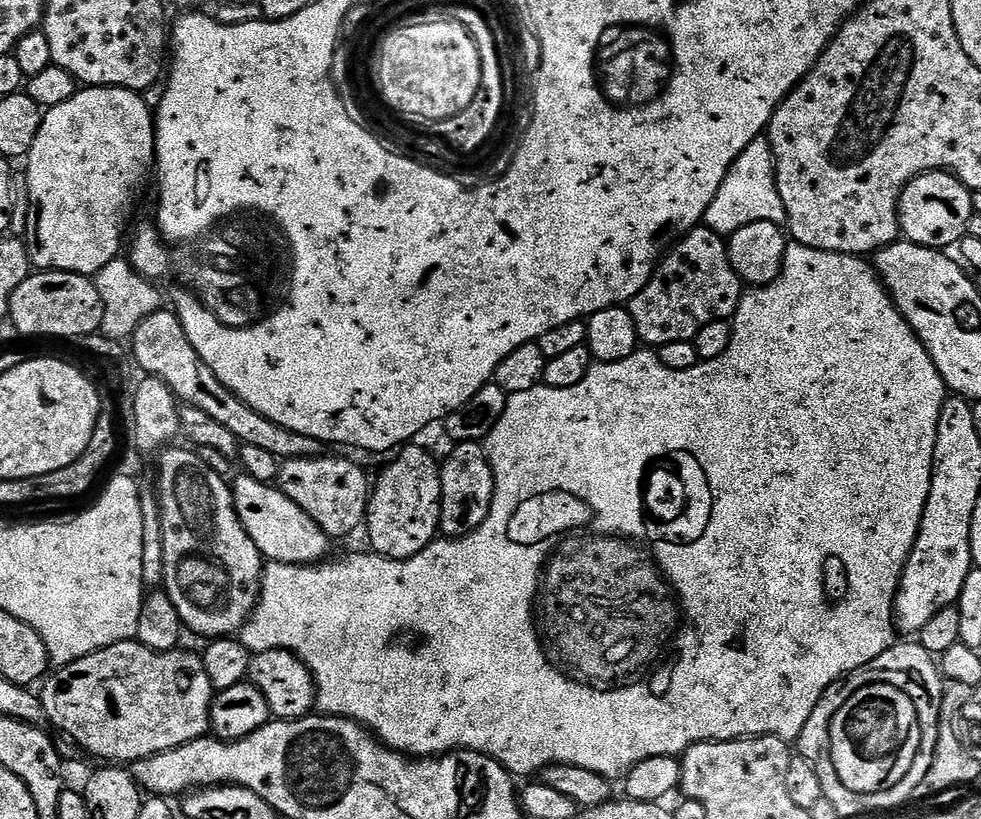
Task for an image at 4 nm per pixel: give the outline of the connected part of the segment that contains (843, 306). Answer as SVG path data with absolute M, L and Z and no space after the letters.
M792 242L792 243L789 243L789 245L788 245L788 249L787 249L787 250L786 250L786 254L785 254L785 255L784 255L784 265L783 265L783 266L782 266L782 270L781 270L781 271L780 271L780 273L779 273L779 274L778 274L778 278L774 278L774 282L770 282L770 283L769 283L769 284L761 284L761 285L759 285L759 286L752 286L752 287L749 287L749 288L748 288L748 289L747 289L747 291L745 291L745 292L744 292L744 293L743 293L743 295L741 295L741 297L740 297L740 305L739 305L739 306L738 306L738 310L737 310L737 311L736 311L736 315L735 315L735 316L733 316L733 317L732 317L732 319L731 319L731 321L730 321L730 323L731 323L731 325L732 325L732 337L731 337L731 338L730 338L730 346L726 346L726 354L722 354L722 355L721 355L721 356L719 356L719 357L718 357L718 358L714 358L714 359L713 359L713 360L705 360L705 361L703 361L703 362L701 362L701 363L698 363L698 364L696 364L696 365L695 365L695 366L694 366L694 367L693 367L693 368L691 368L691 369L690 369L690 370L678 370L678 371L677 371L677 372L675 372L675 371L674 371L674 370L670 370L670 366L666 366L666 365L665 365L665 364L664 364L664 363L663 363L663 362L661 362L661 361L660 361L660 357L659 357L659 355L657 355L657 353L656 353L656 352L655 352L655 351L652 351L652 350L637 350L637 352L635 352L635 353L634 353L634 354L630 354L630 358L622 358L622 359L621 359L621 360L619 360L619 361L618 361L618 362L610 362L610 363L609 363L609 364L601 364L601 363L599 363L599 362L596 362L596 363L593 363L593 366L592 366L592 368L591 368L591 369L590 369L590 370L589 370L589 372L588 372L588 373L587 373L587 374L586 374L586 378L582 378L582 382L578 382L578 386L570 386L570 387L569 387L569 388L550 388L550 387L547 387L547 386L541 386L541 387L539 387L539 388L535 388L535 389L534 389L534 390L522 390L522 391L521 391L521 392L514 392L514 393L511 393L511 395L509 395L509 398L508 398L508 401L507 401L507 402L506 402L506 410L502 410L502 418L501 418L501 420L499 420L499 421L498 421L498 426L494 426L494 430L490 430L490 434L489 434L489 435L488 435L488 439L487 439L487 441L486 441L486 451L487 451L487 454L488 454L488 461L489 461L489 462L490 462L490 466L491 466L491 467L492 467L492 473L493 473L493 474L494 474L494 486L495 486L495 487L496 487L496 489L495 489L495 490L494 490L494 502L493 502L493 503L492 503L492 505L491 505L491 506L490 506L490 514L489 514L489 515L488 515L488 517L487 517L487 518L486 518L486 522L482 522L482 526L478 526L478 530L474 530L474 531L473 531L473 532L471 532L471 533L470 533L470 534L466 534L466 535L465 535L465 536L458 536L458 537L455 537L455 538L437 538L437 539L435 539L435 540L433 540L433 542L432 542L432 544L431 544L431 545L430 545L430 546L426 546L426 550L422 550L422 551L421 551L421 552L419 552L419 553L418 553L418 554L414 554L414 558L410 558L410 559L409 559L409 560L391 560L391 559L390 559L390 558L386 558L386 557L385 557L385 556L377 556L377 555L375 555L375 554L369 554L369 553L368 553L368 552L367 552L367 551L365 551L365 552L366 552L366 553L364 553L364 552L356 552L356 553L354 553L354 554L353 554L353 556L344 556L344 557L342 557L342 558L341 558L341 560L332 560L332 559L329 559L329 560L328 560L328 561L327 561L327 562L317 562L317 563L314 563L314 564L273 564L273 563L269 563L269 564L268 564L268 565L267 565L267 567L265 567L265 570L264 570L264 578L263 578L263 580L261 580L261 582L260 582L260 598L259 598L259 600L257 600L257 602L256 602L256 609L255 609L255 610L253 610L253 612L252 612L252 615L251 615L251 617L250 617L250 619L249 619L249 621L248 621L248 623L247 623L247 624L245 624L245 625L244 625L244 627L243 627L243 628L241 628L241 629L240 629L240 631L239 631L239 633L238 633L238 639L240 639L240 640L241 640L241 641L242 641L242 642L243 642L243 644L244 644L244 645L246 645L246 647L247 647L247 648L248 648L248 651L249 651L249 652L251 652L251 653L253 653L253 654L255 654L255 653L258 653L258 652L265 652L265 651L266 651L266 650L278 650L278 649L279 649L279 648L281 648L281 649L282 649L282 650L290 650L290 651L291 651L291 652L293 652L293 653L294 653L294 654L295 654L295 656L298 656L298 657L300 657L300 659L301 659L301 660L303 660L303 661L304 661L304 664L305 664L305 665L307 665L307 667L308 667L308 669L310 669L310 671L312 671L312 676L313 676L313 678L315 678L315 679L316 679L316 708L317 708L317 709L319 709L319 711L320 711L320 712L321 712L321 713L323 713L323 715L325 715L325 716L344 716L344 717L346 717L346 719L347 719L347 720L357 720L357 722L359 722L359 723L360 723L360 724L363 724L363 725L364 725L364 727L365 727L365 728L367 728L367 729L368 729L368 731L369 731L369 732L371 732L371 733L373 733L373 734L375 734L375 735L376 735L376 736L377 736L377 737L379 737L379 739L381 739L381 740L383 740L383 741L384 741L384 743L385 743L385 744L387 744L387 745L388 745L388 747L389 747L389 748L393 748L393 750L394 750L394 751L395 751L395 752L402 752L402 753L404 753L404 755L406 755L406 756L411 756L411 757L413 757L413 758L423 758L423 757L425 757L425 756L443 756L443 755L444 755L444 753L445 753L445 752L450 752L450 751L453 751L453 750L467 750L467 751L470 751L470 752L480 752L480 753L481 753L481 754L483 754L483 755L484 755L484 756L489 756L489 757L490 757L490 758L494 758L494 759L495 759L495 760L497 760L497 762L499 762L499 764L500 764L500 765L502 765L502 766L503 766L503 767L504 767L504 769L506 769L506 771L507 771L507 772L511 772L511 773L512 773L512 775L513 775L513 777L516 777L516 778L521 778L521 777L520 777L520 776L528 776L528 775L530 775L530 774L531 774L531 772L532 772L532 775L533 775L533 774L536 774L536 773L539 773L539 771L540 771L540 769L542 769L542 768L546 768L546 767L548 767L548 765L550 765L550 764L569 764L569 765L570 765L570 766L582 766L582 770L594 770L594 771L595 771L595 772L597 772L597 773L598 773L598 774L602 774L602 775L603 775L603 776L606 776L606 777L609 777L609 778L623 778L623 777L625 777L625 776L627 776L627 775L628 775L628 771L629 771L629 770L631 770L631 768L633 768L633 767L634 767L634 766L638 766L638 762L646 762L646 758L658 758L658 757L659 757L659 756L675 756L675 757L679 757L679 756L680 756L680 755L681 755L681 754L682 754L682 753L683 753L683 752L684 752L684 751L685 751L685 750L686 750L686 749L687 749L687 748L689 748L689 747L690 747L690 746L694 746L694 745L695 745L695 744L701 744L701 743L702 743L702 741L704 741L704 740L743 740L743 739L745 739L745 738L751 738L751 737L754 737L754 736L777 736L777 737L778 737L778 738L779 738L779 739L780 739L780 740L787 740L787 741L789 741L789 742L795 742L795 741L796 741L796 740L797 740L797 739L798 739L798 738L799 738L799 735L800 735L800 733L802 733L802 728L803 728L803 727L804 727L804 725L806 725L806 720L807 720L807 719L808 719L808 718L810 718L810 714L811 714L811 711L812 711L812 710L814 710L814 706L817 706L817 705L818 705L818 700L819 700L819 698L821 698L821 696L822 696L822 694L823 694L823 692L824 692L824 691L825 691L825 690L826 690L826 688L827 688L827 687L828 687L828 686L830 686L830 685L831 685L831 684L832 684L832 683L834 683L834 681L835 681L835 680L838 680L838 679L842 679L842 678L843 678L843 677L844 677L844 676L846 676L846 675L848 675L848 674L850 674L850 672L851 672L851 671L852 671L852 670L856 670L856 669L858 669L858 667L860 667L860 666L865 666L865 665L866 665L866 662L871 662L871 661L873 661L873 660L874 660L874 658L876 658L876 657L877 657L877 656L878 656L878 654L882 654L882 652L883 652L883 651L884 651L884 650L886 650L886 649L887 649L887 648L888 648L888 647L890 647L890 646L891 646L891 645L892 645L892 644L895 644L895 643L896 643L896 642L897 642L897 640L898 640L898 629L897 629L897 627L896 627L896 592L897 592L897 591L898 591L898 589L900 589L900 579L901 579L901 578L902 578L902 574L903 574L903 573L904 573L904 564L905 564L905 562L906 562L906 561L907 561L907 560L908 560L908 555L910 555L910 554L911 554L911 553L912 553L912 547L913 547L913 546L914 546L914 542L915 542L915 541L916 541L916 535L917 535L917 534L918 534L918 530L919 530L919 529L920 529L920 523L921 523L921 522L922 522L922 514L923 514L923 513L924 513L924 511L925 511L925 510L926 510L926 502L927 502L927 501L928 501L928 499L929 499L929 498L930 498L930 486L931 486L931 485L932 485L932 459L933 459L933 458L934 458L934 446L935 446L935 445L936 445L936 439L937 439L937 438L938 438L938 418L939 418L939 417L940 417L940 404L939 404L939 403L938 403L938 399L937 399L937 400L936 400L936 384L937 384L937 388L938 388L938 377L937 377L937 375L936 375L936 367L934 367L934 365L932 365L932 359L931 359L931 358L930 358L930 354L929 354L929 353L928 353L928 350L927 350L927 348L925 348L925 346L924 346L924 344L923 344L923 342L921 342L921 341L920 341L920 340L919 340L919 338L917 338L917 336L916 336L916 332L915 332L915 331L914 331L914 329L912 329L912 327L910 327L910 325L909 325L909 324L905 324L905 323L904 323L904 319L903 319L903 318L902 318L902 314L901 314L901 313L900 313L900 312L899 312L899 311L898 311L898 309L896 309L896 303L894 303L894 301L893 301L893 300L892 300L892 298L891 298L891 296L889 296L889 294L888 294L888 289L887 289L887 288L885 288L885 286L884 286L884 283L883 283L883 282L882 282L882 281L881 281L881 280L880 280L880 277L879 277L879 276L877 276L877 275L876 275L876 270L875 270L875 267L873 267L873 265L872 265L872 264L871 264L871 263L869 263L869 261L868 261L868 264L867 264L867 262L866 262L866 261L867 261L867 259L864 259L864 258L861 258L861 257L858 257L858 256L847 256L847 255L846 255L846 254L842 254L842 253L841 253L841 252L827 252L827 251L826 251L826 250L818 250L818 249L817 249L817 248L811 248L811 247L810 247L810 246L802 246L802 245L801 245L801 244L797 244L797 243L795 243L795 242Z

